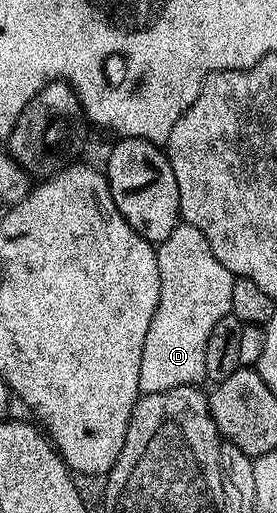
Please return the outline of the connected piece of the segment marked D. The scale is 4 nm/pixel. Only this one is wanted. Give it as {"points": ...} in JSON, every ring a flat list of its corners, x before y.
{"points":[[183,222,156,245,159,273,156,304,140,355,141,388,191,388,206,379,207,338,219,314,230,311,231,269,211,258,197,227]]}

